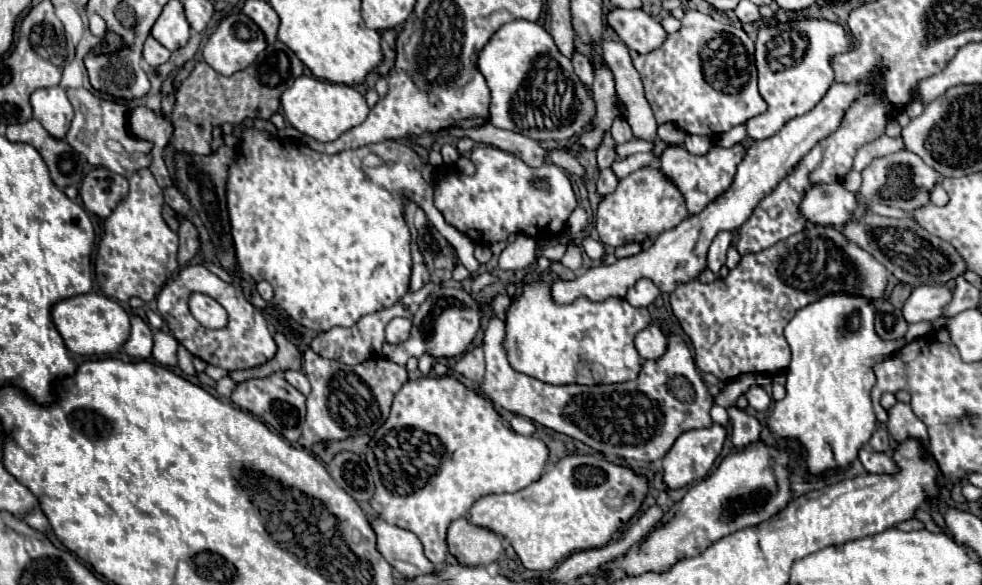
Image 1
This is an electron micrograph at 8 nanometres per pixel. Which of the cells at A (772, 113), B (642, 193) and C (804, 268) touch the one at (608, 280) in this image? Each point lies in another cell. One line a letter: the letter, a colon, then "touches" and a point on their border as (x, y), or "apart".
A: touches (796, 116)
B: touches (671, 227)
C: touches (683, 283)

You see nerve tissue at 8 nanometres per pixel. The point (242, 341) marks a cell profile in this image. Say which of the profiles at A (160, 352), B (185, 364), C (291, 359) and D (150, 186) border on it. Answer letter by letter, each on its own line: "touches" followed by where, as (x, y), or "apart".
A: touches (173, 336)
B: touches (187, 350)
C: touches (275, 343)
D: touches (166, 282)

